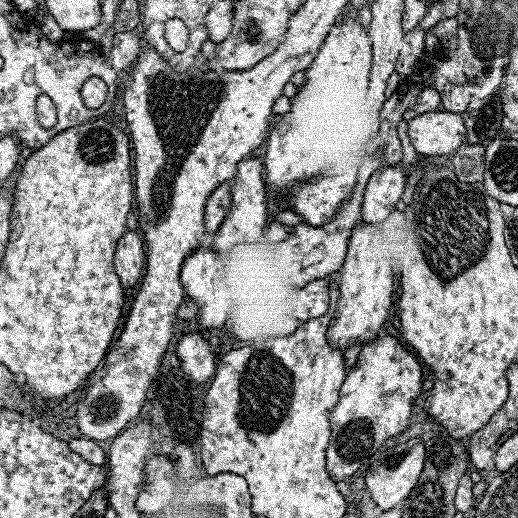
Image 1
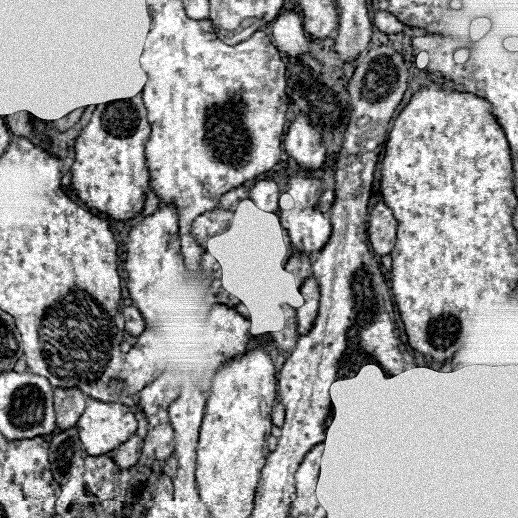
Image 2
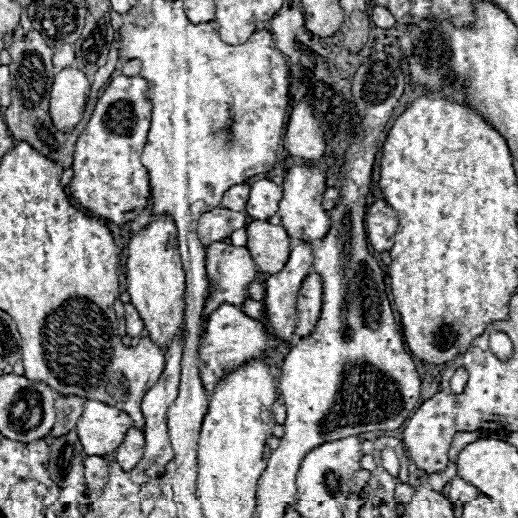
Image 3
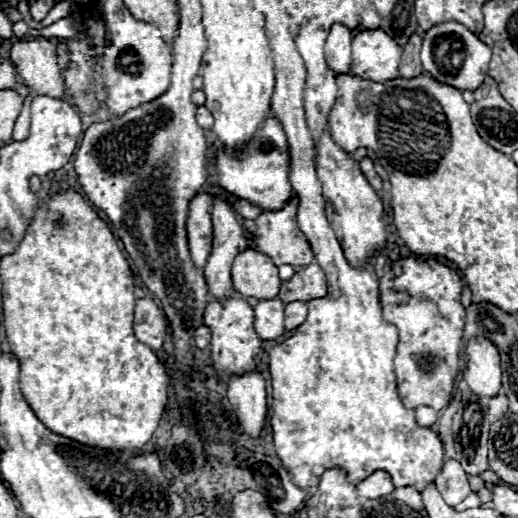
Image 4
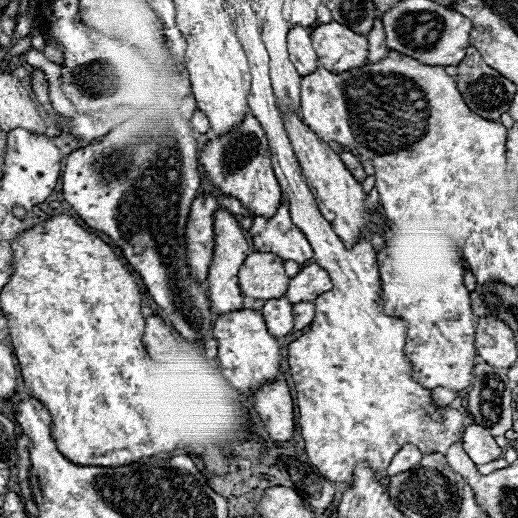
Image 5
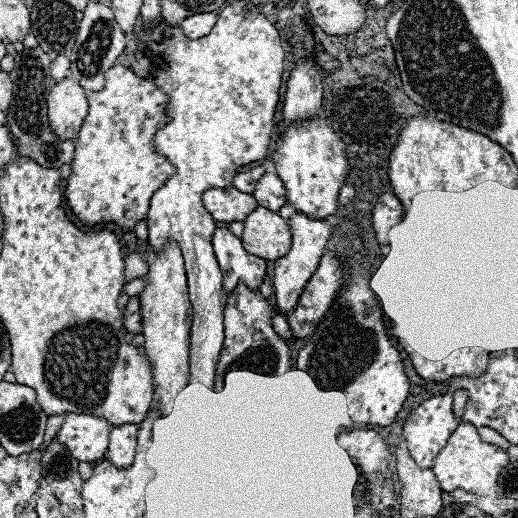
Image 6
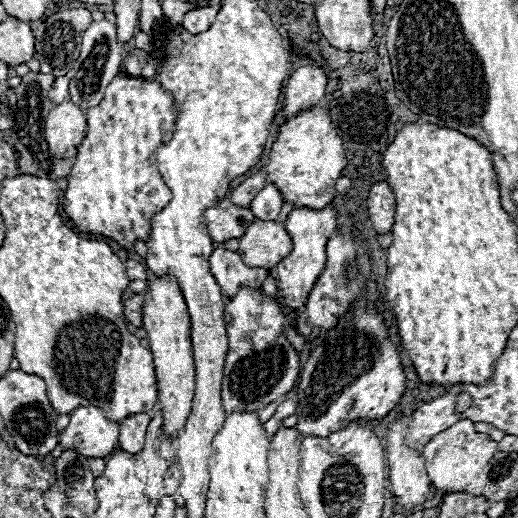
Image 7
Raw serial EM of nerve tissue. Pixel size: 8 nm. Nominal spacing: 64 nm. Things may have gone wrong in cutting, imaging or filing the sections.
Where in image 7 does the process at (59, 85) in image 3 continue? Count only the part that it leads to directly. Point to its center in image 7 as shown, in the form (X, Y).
(65, 136)

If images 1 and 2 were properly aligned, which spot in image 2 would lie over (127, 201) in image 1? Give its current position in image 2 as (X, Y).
(397, 283)

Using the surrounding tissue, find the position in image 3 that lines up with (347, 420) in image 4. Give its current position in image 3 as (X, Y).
(212, 82)

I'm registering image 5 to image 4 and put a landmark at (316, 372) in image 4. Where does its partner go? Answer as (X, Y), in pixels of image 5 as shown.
(334, 364)

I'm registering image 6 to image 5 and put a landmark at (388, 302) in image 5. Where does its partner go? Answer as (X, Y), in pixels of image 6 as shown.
(154, 167)

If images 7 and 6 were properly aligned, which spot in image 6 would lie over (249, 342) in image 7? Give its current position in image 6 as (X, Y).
(245, 338)

